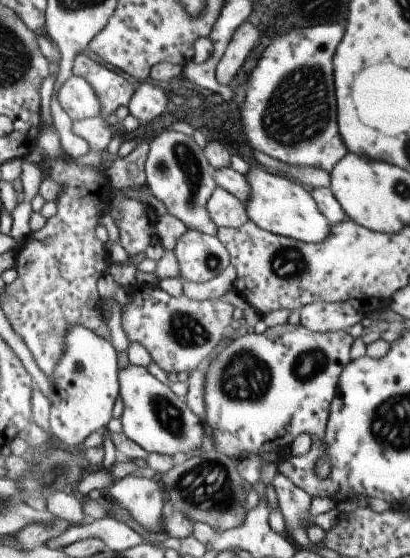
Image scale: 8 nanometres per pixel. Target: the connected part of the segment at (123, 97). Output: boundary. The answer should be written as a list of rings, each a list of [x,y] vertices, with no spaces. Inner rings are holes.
[[[77,54],[73,58],[71,71],[85,79],[95,91],[95,97],[99,101],[98,116],[103,120],[114,115],[119,105],[127,105],[134,91],[121,75],[83,54]]]

